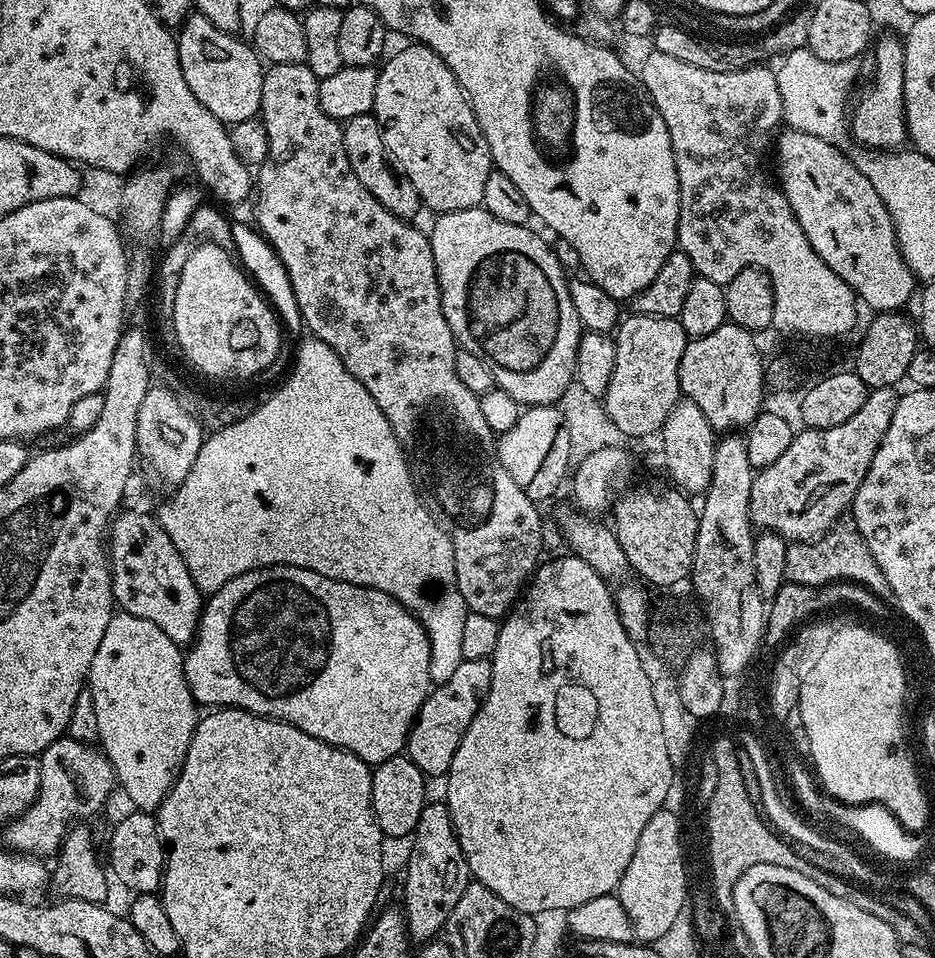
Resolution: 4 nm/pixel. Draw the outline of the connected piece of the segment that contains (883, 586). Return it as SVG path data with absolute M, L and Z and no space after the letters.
M841 518L826 535L818 540L789 543L786 550L785 581L802 586L822 586L847 582L849 585L861 584L868 592L873 592L880 600L895 601L894 590L890 590L890 582L886 582L886 574L874 562L874 554L870 554L870 546L862 538L856 524L850 518Z

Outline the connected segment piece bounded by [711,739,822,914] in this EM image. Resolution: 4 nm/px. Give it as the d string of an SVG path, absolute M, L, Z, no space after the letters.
M719 739L712 742L712 746L716 750L716 763L719 764L718 772L720 774L720 783L717 784L716 796L713 796L712 799L712 864L715 864L716 881L718 882L718 886L714 891L722 898L722 912L726 914L734 913L734 886L741 874L746 870L750 870L750 866L758 866L759 864L786 866L786 870L798 870L798 874L806 874L806 878L820 880L822 872L818 866L808 862L796 848L795 850L791 848L793 845L787 839L781 838L773 831L768 820L762 815L753 793L751 792L752 796L748 793L748 780L744 777L744 768L740 765L740 756L736 753L736 750L738 751L737 741L735 739L731 741Z

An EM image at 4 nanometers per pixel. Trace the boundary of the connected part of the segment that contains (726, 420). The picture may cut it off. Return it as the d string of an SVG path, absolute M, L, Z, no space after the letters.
M725 322L714 330L714 334L706 334L697 340L689 339L682 354L682 362L678 366L680 391L702 410L702 414L706 414L706 422L710 422L717 433L747 429L762 410L763 404L760 403L766 393L766 360L760 357L755 338L742 326Z

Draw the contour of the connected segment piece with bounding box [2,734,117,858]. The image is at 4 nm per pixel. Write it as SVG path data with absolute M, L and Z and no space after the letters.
M67 734L50 742L38 759L40 789L36 801L21 816L15 816L3 825L3 847L37 858L52 858L60 851L60 844L70 825L83 821L83 816L94 815L107 802L112 788L114 792L117 787L116 775L103 750L91 743L70 738Z

